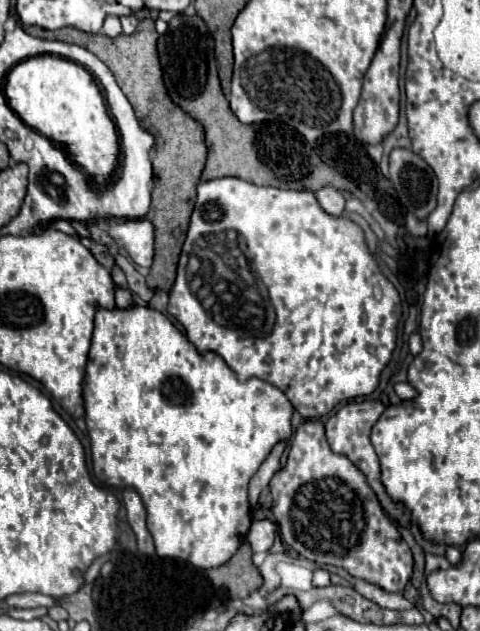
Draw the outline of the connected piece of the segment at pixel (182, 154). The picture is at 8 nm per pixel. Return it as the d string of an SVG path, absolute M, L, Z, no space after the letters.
M145 17L139 21L137 31L133 35L119 35L119 37L107 37L103 33L85 33L77 31L73 27L65 27L61 31L47 31L39 27L23 27L31 35L39 35L43 39L61 39L65 43L73 43L79 47L85 47L93 51L115 75L117 85L127 95L129 103L133 105L139 123L143 129L155 135L155 151L151 153L153 163L153 175L159 183L155 183L153 189L153 207L151 215L147 219L155 227L155 259L149 269L147 281L153 289L171 291L177 259L181 253L181 245L185 241L185 231L189 227L189 217L193 213L195 203L195 187L199 183L205 157L207 157L207 145L205 145L205 133L201 123L191 119L187 113L183 113L167 95L165 85L161 83L161 65L157 59L157 31L153 27L153 19Z

